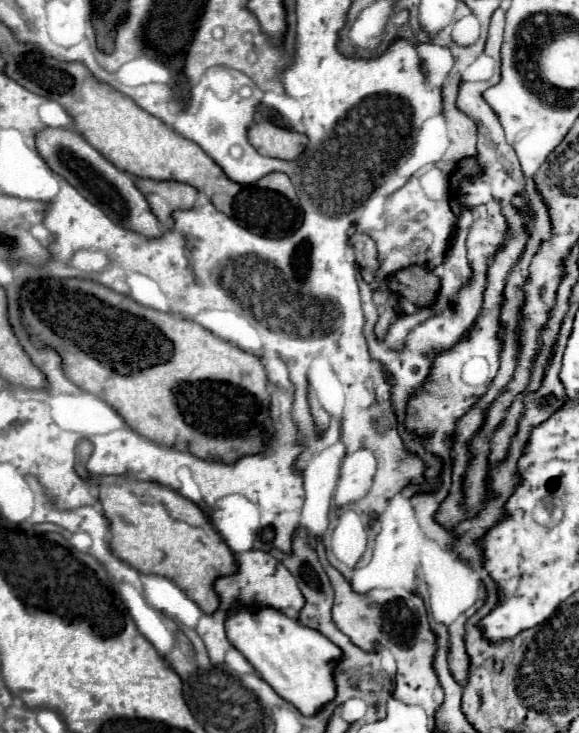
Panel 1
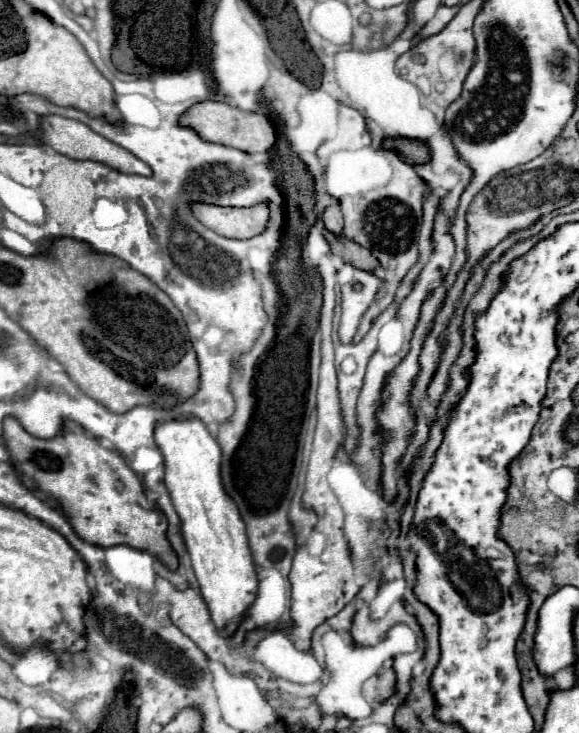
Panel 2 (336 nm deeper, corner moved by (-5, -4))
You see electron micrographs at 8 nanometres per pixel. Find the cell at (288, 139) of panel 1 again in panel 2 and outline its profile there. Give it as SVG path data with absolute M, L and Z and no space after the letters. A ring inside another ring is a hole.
M201 102L189 108L187 116L183 116L183 124L191 124L191 128L195 128L195 132L199 132L199 136L203 136L205 140L223 144L223 146L231 146L231 148L239 148L245 152L267 152L273 148L275 144L275 130L271 126L271 122L267 120L267 116L263 114L253 114L253 112L243 112L231 104L225 102Z

